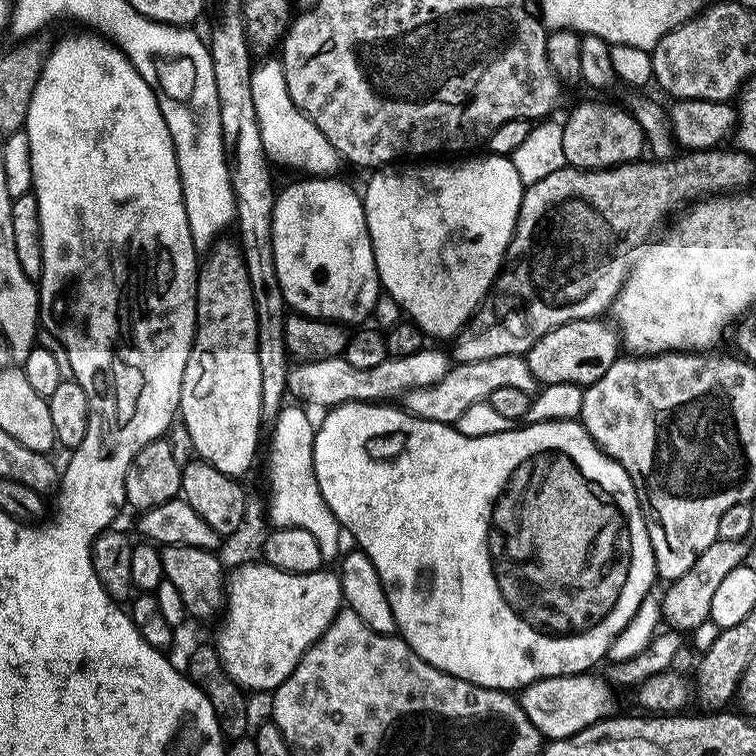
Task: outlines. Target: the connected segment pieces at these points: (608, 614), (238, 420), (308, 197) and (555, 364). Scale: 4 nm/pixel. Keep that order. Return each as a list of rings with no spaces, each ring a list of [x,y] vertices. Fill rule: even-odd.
[[[352,400],[349,404],[338,404],[335,408],[329,408],[323,413],[324,421],[319,421],[316,428],[316,441],[314,442],[314,470],[316,481],[320,487],[320,493],[328,503],[330,511],[336,515],[336,521],[341,529],[348,532],[356,539],[355,547],[368,555],[370,562],[374,562],[374,570],[378,570],[378,578],[388,595],[390,606],[394,610],[396,625],[399,635],[427,664],[434,664],[438,670],[449,672],[451,676],[457,676],[459,680],[465,680],[471,684],[477,684],[479,688],[498,688],[501,690],[520,690],[534,683],[536,680],[549,679],[552,676],[572,676],[576,673],[587,673],[601,659],[607,657],[611,644],[619,636],[619,632],[628,626],[634,617],[641,611],[644,599],[652,588],[652,583],[657,583],[658,573],[656,570],[656,555],[650,542],[648,523],[644,521],[644,509],[640,499],[640,493],[636,491],[630,474],[616,460],[612,460],[592,439],[592,434],[584,428],[579,419],[575,420],[548,420],[545,424],[525,423],[523,426],[513,427],[511,431],[491,433],[484,437],[468,437],[462,434],[456,426],[451,424],[439,424],[433,420],[423,420],[421,416],[413,416],[411,412],[400,406],[389,406],[384,402],[365,402]],[[500,536],[500,580],[492,569],[492,548],[488,543]]]
[[[213,251],[212,257],[208,260],[208,265],[199,269],[196,277],[196,336],[192,340],[190,358],[186,362],[186,374],[182,374],[182,394],[180,395],[179,419],[184,419],[184,428],[188,431],[188,440],[192,443],[192,448],[199,459],[204,460],[210,466],[222,470],[222,474],[233,478],[243,477],[243,472],[248,472],[252,468],[252,463],[256,460],[256,447],[260,444],[260,432],[262,425],[260,422],[260,411],[262,410],[262,366],[258,363],[258,322],[256,321],[256,311],[254,310],[254,294],[250,290],[250,278],[244,265],[243,255],[232,252]]]
[[[338,178],[302,179],[298,184],[279,191],[272,211],[272,249],[284,303],[297,313],[344,326],[367,321],[364,319],[371,314],[376,295],[381,295],[382,285],[376,275],[376,255],[372,253],[361,193],[336,180]]]
[[[600,318],[566,322],[550,334],[546,334],[526,353],[530,370],[541,385],[546,384],[592,384],[614,363],[622,352],[622,340],[611,323],[603,324]]]

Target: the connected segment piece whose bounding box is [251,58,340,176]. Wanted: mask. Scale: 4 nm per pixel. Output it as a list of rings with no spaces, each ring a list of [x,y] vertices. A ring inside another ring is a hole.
[[[281,59],[255,67],[251,76],[251,94],[262,134],[264,152],[273,163],[304,170],[310,176],[330,176],[338,168],[340,157],[329,140],[289,96],[286,90],[284,65]]]

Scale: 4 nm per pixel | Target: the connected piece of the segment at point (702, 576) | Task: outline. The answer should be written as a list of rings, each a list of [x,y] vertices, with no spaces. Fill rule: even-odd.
[[[721,540],[711,544],[701,556],[696,559],[694,566],[686,574],[667,585],[668,593],[664,596],[664,620],[669,629],[679,630],[688,634],[694,628],[710,619],[710,602],[714,602],[714,594],[718,585],[726,579],[730,570],[741,567],[748,556],[747,543],[738,540]]]

